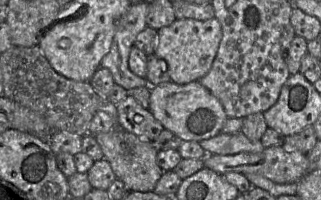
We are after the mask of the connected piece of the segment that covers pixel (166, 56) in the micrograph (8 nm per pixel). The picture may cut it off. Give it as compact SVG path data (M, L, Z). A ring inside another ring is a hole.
M217 18L208 20L176 19L171 25L158 30L154 55L167 63L172 82L187 84L198 81L211 69L222 35L221 24Z

